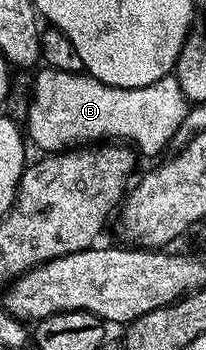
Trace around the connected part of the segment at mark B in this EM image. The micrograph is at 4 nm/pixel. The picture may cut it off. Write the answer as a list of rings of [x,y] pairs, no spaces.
[[[46,66],[40,70],[26,107],[25,134],[42,153],[60,153],[77,140],[99,140],[107,135],[135,142],[142,157],[155,156],[166,151],[171,137],[186,119],[189,101],[183,96],[176,75],[161,77],[143,88],[127,89],[103,84],[85,72]]]

